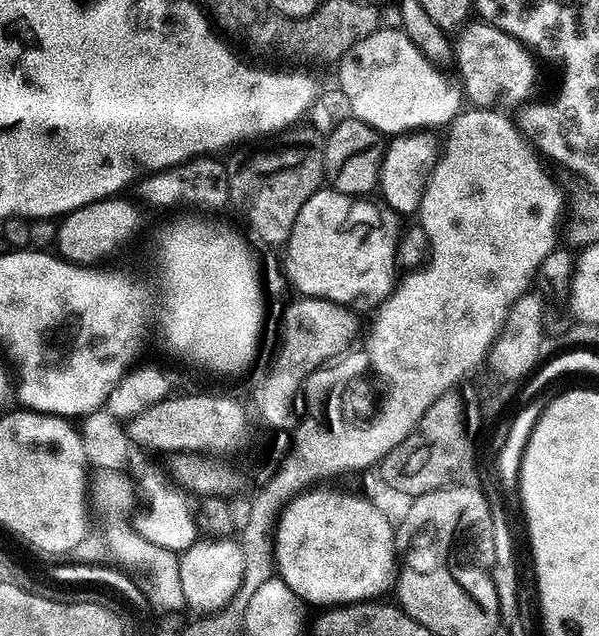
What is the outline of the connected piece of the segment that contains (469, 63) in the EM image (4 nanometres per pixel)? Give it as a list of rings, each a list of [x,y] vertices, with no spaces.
[[[481,20],[463,25],[457,31],[456,37],[458,40],[456,38],[453,43],[453,57],[458,60],[458,74],[462,77],[460,84],[465,97],[469,101],[471,98],[475,107],[517,107],[527,101],[526,96],[534,84],[534,66],[530,52],[522,43],[508,36],[500,28]]]

